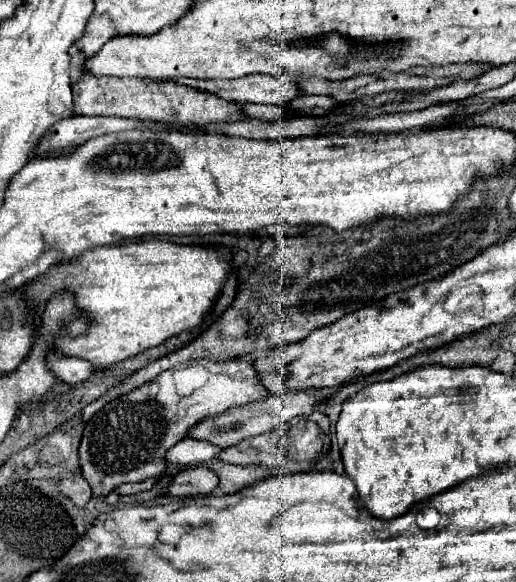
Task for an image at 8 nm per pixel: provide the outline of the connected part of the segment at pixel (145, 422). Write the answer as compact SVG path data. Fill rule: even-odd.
M196 360L190 362L190 366L186 366L186 370L170 370L160 374L158 378L154 378L152 382L144 384L140 390L144 390L146 400L138 402L138 390L132 392L136 398L130 400L112 400L110 404L106 404L100 412L96 412L86 428L84 428L84 436L80 442L80 466L82 466L82 476L88 480L88 484L92 486L92 496L108 496L116 486L124 484L124 482L142 482L146 478L154 478L160 476L166 470L166 452L168 448L172 448L178 440L182 440L188 434L188 428L192 428L194 424L198 424L200 420L208 418L208 416L218 416L222 412L226 412L228 408L234 406L242 406L242 404L250 404L256 400L262 400L268 396L266 388L260 384L258 372L254 370L254 366L250 362L240 362L240 360L224 360L224 362L212 362L212 360ZM180 372L184 372L182 380L176 380L176 376L180 376Z

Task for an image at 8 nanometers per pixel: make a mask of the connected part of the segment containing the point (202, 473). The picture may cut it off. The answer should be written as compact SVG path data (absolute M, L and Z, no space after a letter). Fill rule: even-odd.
M208 468L180 470L168 484L168 496L206 496L218 488L218 476Z

